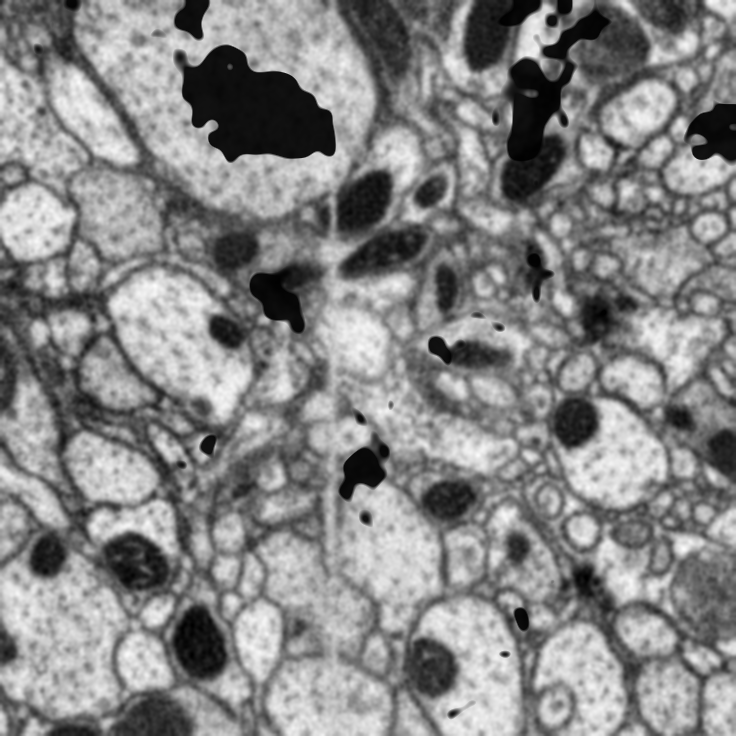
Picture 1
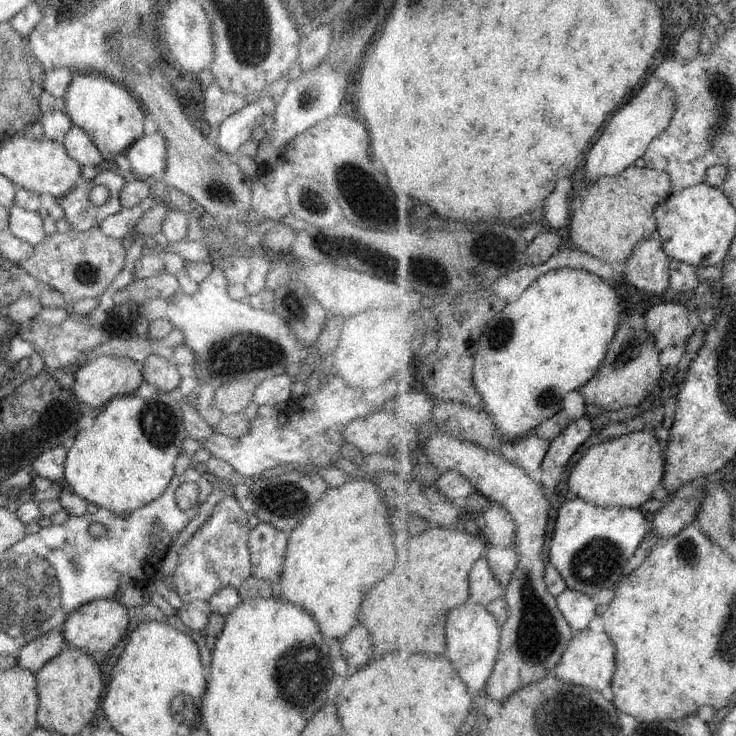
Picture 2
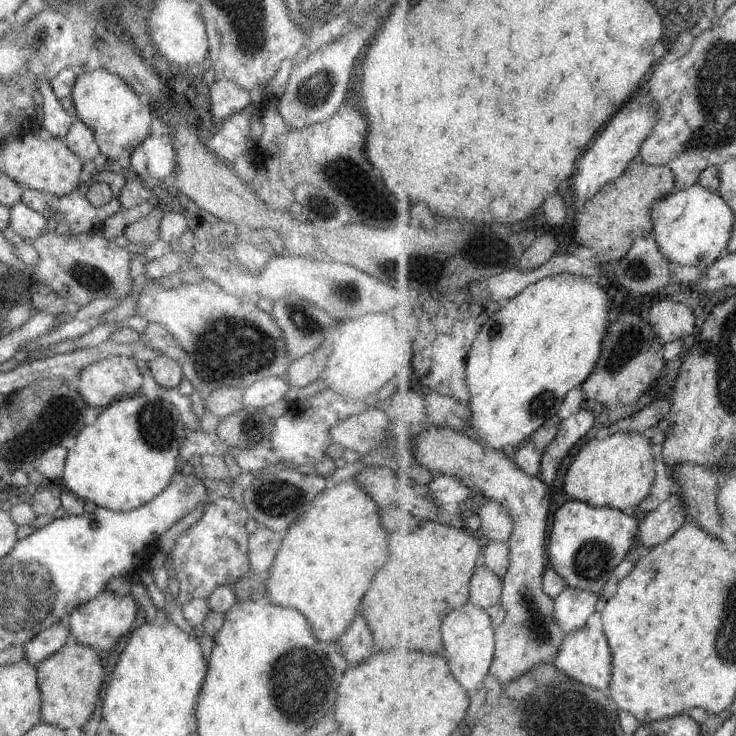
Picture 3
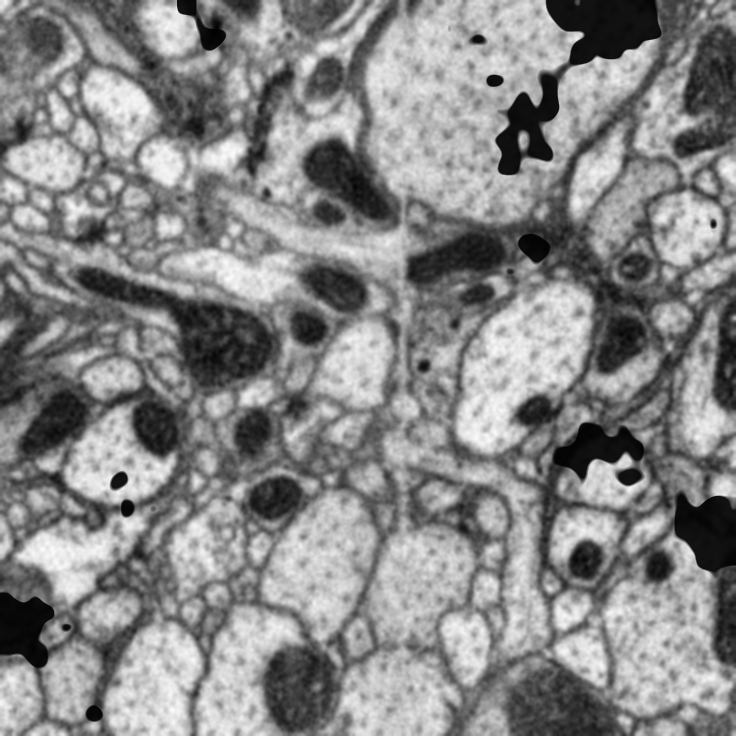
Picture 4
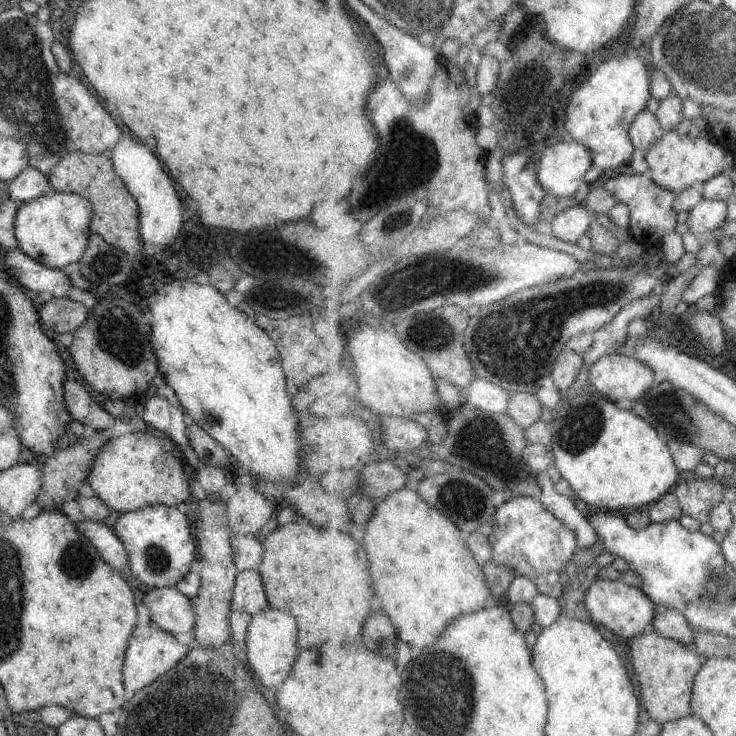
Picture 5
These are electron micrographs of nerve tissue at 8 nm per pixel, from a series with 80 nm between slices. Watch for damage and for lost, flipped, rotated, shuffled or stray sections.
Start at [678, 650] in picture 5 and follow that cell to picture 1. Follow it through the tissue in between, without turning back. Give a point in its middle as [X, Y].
[668, 694]

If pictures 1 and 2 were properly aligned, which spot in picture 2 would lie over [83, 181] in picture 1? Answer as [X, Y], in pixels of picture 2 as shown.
[652, 181]

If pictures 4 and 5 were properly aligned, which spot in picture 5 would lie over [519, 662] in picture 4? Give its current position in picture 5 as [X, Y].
[216, 662]

